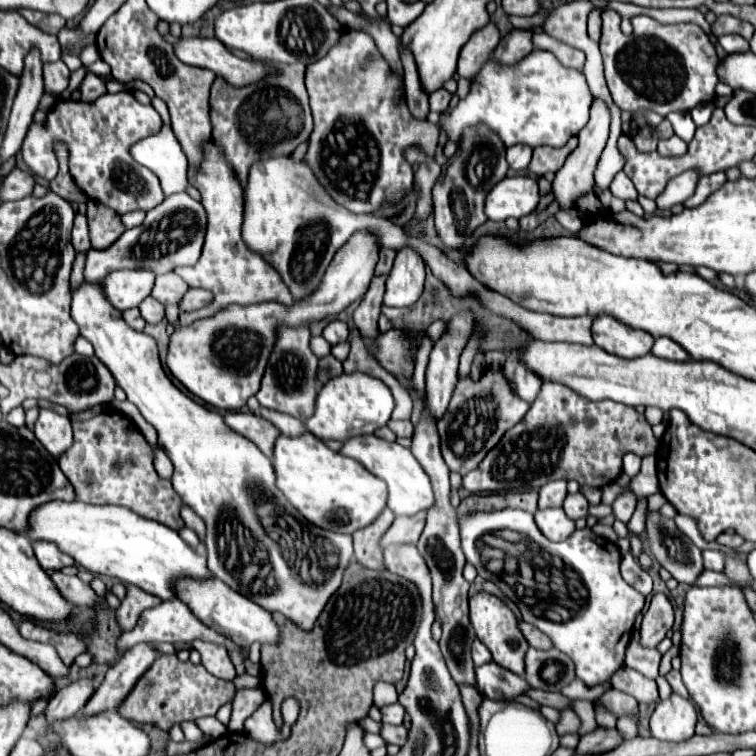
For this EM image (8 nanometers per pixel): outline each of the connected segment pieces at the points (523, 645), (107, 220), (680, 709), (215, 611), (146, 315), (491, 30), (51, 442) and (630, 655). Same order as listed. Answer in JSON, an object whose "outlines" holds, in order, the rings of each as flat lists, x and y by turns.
{"outlines":[[[476,593,470,597,470,623,476,631,476,637,492,653,492,659,500,667,514,671,516,675,522,677,524,675,524,653,528,649,528,643,522,637,522,633,518,631,518,621,516,621,514,613,498,597,494,597,490,593]],[[88,201,88,227,90,227,90,241,94,249,110,247,122,233,124,227,120,223,120,215,116,215,112,209,104,207,102,203]],[[672,693,668,699,658,701,652,717,650,731,660,741,684,741,694,735,698,711,690,699]],[[212,579,212,583,180,583,180,599,184,599,184,603,188,603,188,607,192,607,192,613,202,623,212,627,216,633,224,635,238,647,246,649,252,643,280,645,280,641,282,641,280,627,276,625,272,615,264,607,260,607,260,605,252,603,250,599,242,597,240,593,232,591,220,579]],[[146,297,140,305,138,305,138,309,140,309,140,315,142,315,142,319,146,321,146,323,158,323,158,321,162,321,162,317,164,317,164,305,160,305,156,299,152,299,152,297]],[[488,23,480,31,476,31,460,51,458,75,464,79,472,79,472,75,480,71,480,63,484,63,484,59,488,59,494,53,500,39,500,29,494,23]],[[42,407,34,425,36,439,54,455,62,455,72,445,72,427,68,415,58,415,54,409]],[[632,639,626,649,625,666,635,669,648,679,659,676,662,654,658,649,643,647,639,641]]]}

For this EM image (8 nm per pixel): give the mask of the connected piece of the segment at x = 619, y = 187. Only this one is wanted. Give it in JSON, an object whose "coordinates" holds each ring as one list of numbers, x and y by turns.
{"coordinates":[[622,171,614,177,614,181,612,181,612,185,610,185,610,193,612,193,614,197,622,199,622,201,628,201,628,199,636,201,636,197,638,197,632,181,630,181]]}

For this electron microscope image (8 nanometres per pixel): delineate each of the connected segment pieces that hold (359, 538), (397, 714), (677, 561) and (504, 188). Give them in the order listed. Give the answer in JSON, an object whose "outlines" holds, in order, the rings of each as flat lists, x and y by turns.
{"outlines":[[[386,507,374,523,370,523,368,527,358,529,356,533,352,533,352,537,354,537,354,553,356,553,358,563,362,563,368,569,386,571,378,541,380,541,380,535,384,535,384,531,392,525,392,519,394,519,394,515]],[[400,703,386,705,386,707,382,707,380,711,382,711,382,723,402,725,402,721,404,721,404,707,402,707]],[[646,511,646,539,652,557,678,581,694,585,702,573,700,549,676,527,674,519,664,517,660,511]],[[504,177,486,195,486,217,500,223,508,217,524,217,538,205,538,183,532,177]]]}

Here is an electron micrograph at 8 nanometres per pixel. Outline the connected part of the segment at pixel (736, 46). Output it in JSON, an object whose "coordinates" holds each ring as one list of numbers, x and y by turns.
{"coordinates":[[734,33,720,35,718,43,726,53,744,53,744,51,748,51,748,41,740,35,734,35]]}

